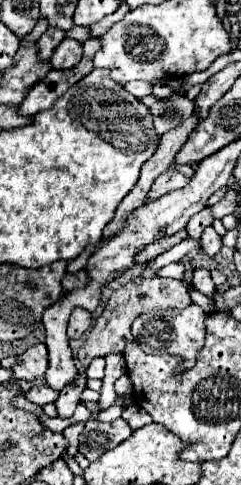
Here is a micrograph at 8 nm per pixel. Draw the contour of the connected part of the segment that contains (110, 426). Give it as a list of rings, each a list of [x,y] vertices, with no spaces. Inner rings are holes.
[[[95,418],[87,420],[85,430],[79,434],[79,452],[89,460],[95,462],[103,452],[113,450],[121,442],[125,442],[133,430],[129,424],[119,418],[113,422],[97,422]]]

